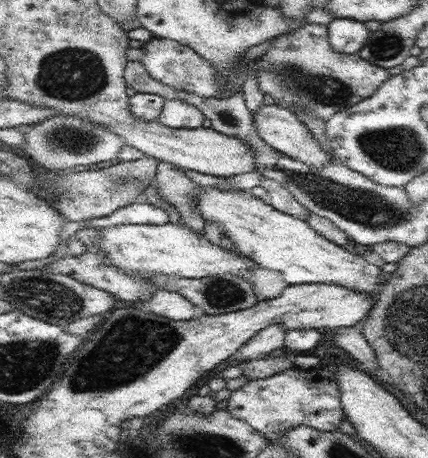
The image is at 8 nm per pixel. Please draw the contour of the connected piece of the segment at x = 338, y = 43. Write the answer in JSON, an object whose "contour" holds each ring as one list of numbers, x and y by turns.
{"contour":[[340,17,328,23,328,43,334,53,358,55,366,45,368,35,370,31,362,25,362,21]]}

